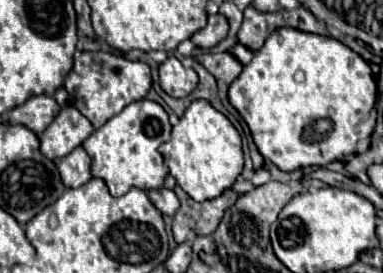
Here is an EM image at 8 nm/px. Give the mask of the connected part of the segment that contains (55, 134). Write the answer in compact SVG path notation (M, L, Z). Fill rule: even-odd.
M73 105L61 109L55 121L45 129L41 139L41 153L49 159L59 159L79 147L93 133L93 125Z

